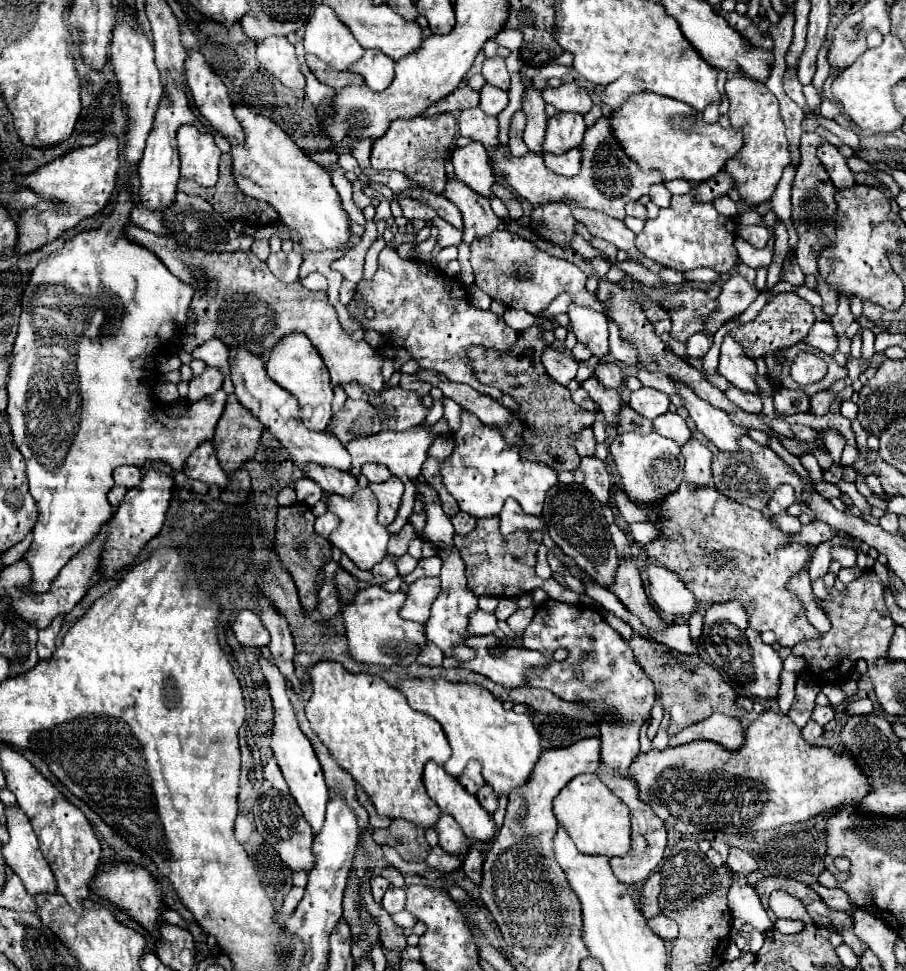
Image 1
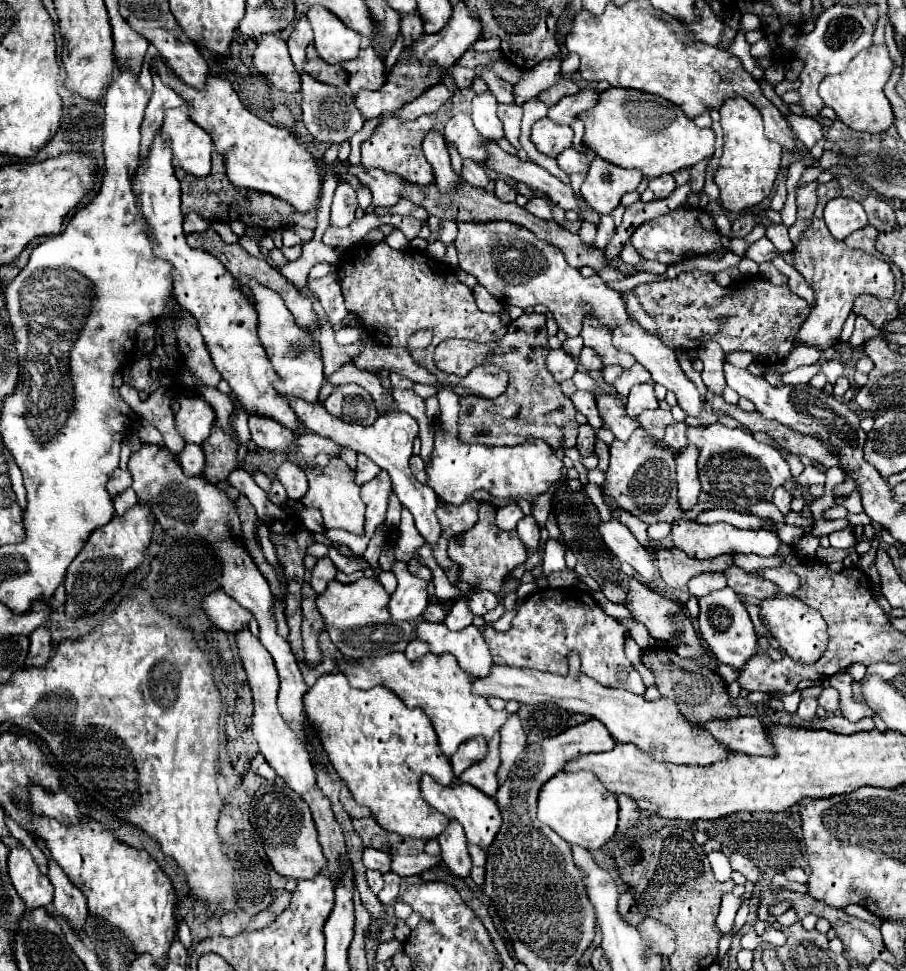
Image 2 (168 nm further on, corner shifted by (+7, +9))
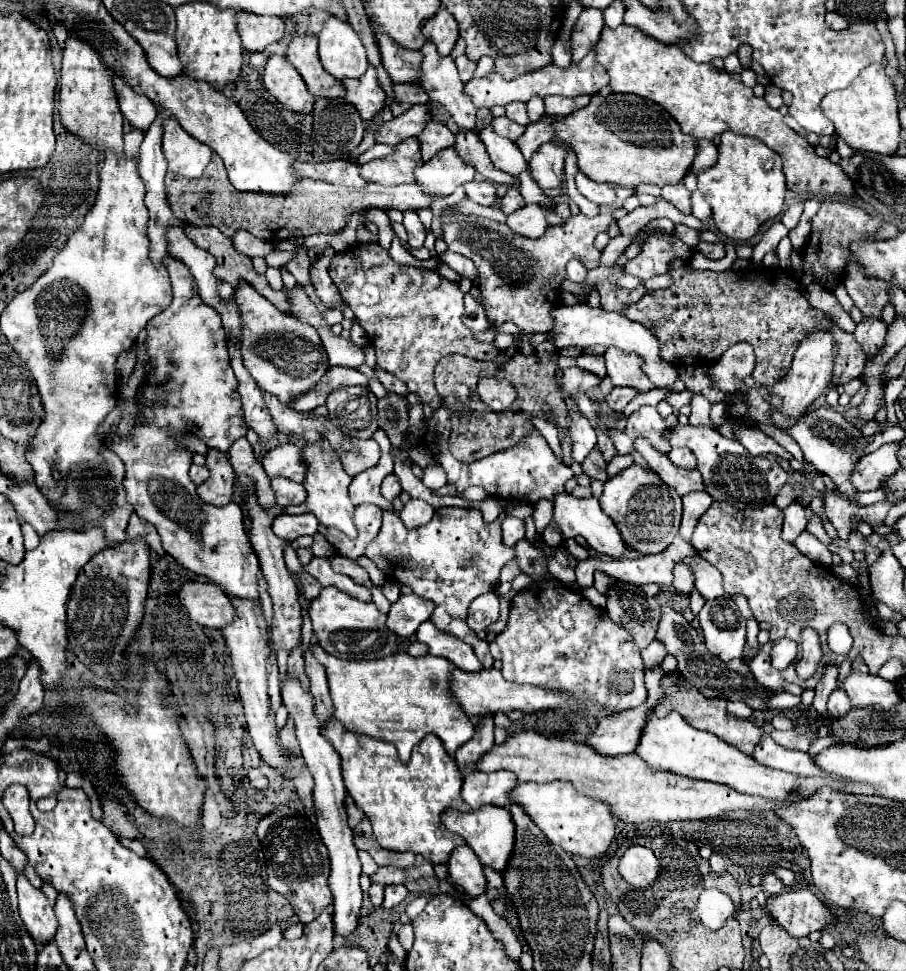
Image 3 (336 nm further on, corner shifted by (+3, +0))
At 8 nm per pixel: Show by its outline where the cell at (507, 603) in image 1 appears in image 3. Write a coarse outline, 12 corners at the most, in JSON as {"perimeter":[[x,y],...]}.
{"perimeter":[[478,596],[466,624],[486,630],[498,620],[498,596]]}

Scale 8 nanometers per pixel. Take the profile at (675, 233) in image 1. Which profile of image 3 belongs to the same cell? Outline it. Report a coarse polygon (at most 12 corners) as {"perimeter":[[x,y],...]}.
{"perimeter":[[656,232],[624,270],[648,280],[690,262],[692,248]]}

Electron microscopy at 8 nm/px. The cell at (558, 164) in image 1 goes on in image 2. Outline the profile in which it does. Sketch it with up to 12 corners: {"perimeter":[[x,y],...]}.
{"perimeter":[[576,149],[558,155],[558,165],[568,175],[586,175],[592,159]]}

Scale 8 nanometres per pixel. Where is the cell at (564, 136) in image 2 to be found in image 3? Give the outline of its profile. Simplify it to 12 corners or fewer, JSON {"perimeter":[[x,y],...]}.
{"perimeter":[[548,142],[528,166],[542,190],[560,186],[572,148]]}

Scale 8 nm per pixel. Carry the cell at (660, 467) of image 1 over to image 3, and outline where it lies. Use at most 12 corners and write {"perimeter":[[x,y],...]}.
{"perimeter":[[636,462],[604,482],[600,506],[642,554],[670,546],[680,496]]}

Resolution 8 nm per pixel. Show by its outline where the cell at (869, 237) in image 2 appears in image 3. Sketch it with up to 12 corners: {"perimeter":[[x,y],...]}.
{"perimeter":[[856,260],[844,286],[864,318],[880,318],[890,304],[890,282],[870,278]]}

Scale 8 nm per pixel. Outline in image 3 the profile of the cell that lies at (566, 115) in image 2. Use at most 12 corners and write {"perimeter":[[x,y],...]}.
{"perimeter":[[556,120],[526,126],[518,148],[526,160],[538,146],[556,140]]}

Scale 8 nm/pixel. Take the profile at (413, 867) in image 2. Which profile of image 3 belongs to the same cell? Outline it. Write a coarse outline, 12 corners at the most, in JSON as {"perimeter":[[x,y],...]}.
{"perimeter":[[382,866],[372,876],[372,882],[382,886],[404,884],[406,870]]}

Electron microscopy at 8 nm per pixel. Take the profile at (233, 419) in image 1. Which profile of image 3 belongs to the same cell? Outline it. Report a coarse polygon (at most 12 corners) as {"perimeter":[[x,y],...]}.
{"perimeter":[[224,452],[206,454],[210,478],[198,496],[212,506],[232,500],[236,472]]}

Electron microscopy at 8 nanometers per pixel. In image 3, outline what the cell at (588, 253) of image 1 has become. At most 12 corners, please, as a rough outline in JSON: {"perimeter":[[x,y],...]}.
{"perimeter":[[454,146],[414,170],[428,194],[448,196],[474,178]]}

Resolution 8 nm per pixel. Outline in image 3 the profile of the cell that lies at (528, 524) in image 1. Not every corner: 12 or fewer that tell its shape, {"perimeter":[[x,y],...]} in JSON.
{"perimeter":[[502,520],[502,542],[514,546],[524,538],[524,520]]}

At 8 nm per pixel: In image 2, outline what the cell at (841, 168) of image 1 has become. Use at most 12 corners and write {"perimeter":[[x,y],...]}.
{"perimeter":[[786,115],[790,127],[808,149],[822,139],[816,119]]}

